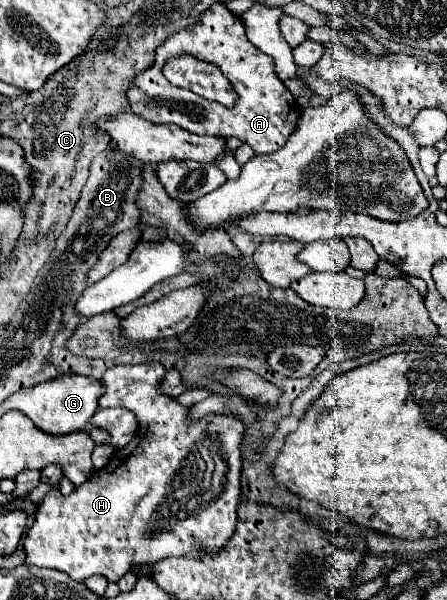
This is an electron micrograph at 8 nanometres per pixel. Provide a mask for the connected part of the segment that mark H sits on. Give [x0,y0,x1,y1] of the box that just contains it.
[24,362,246,582]

